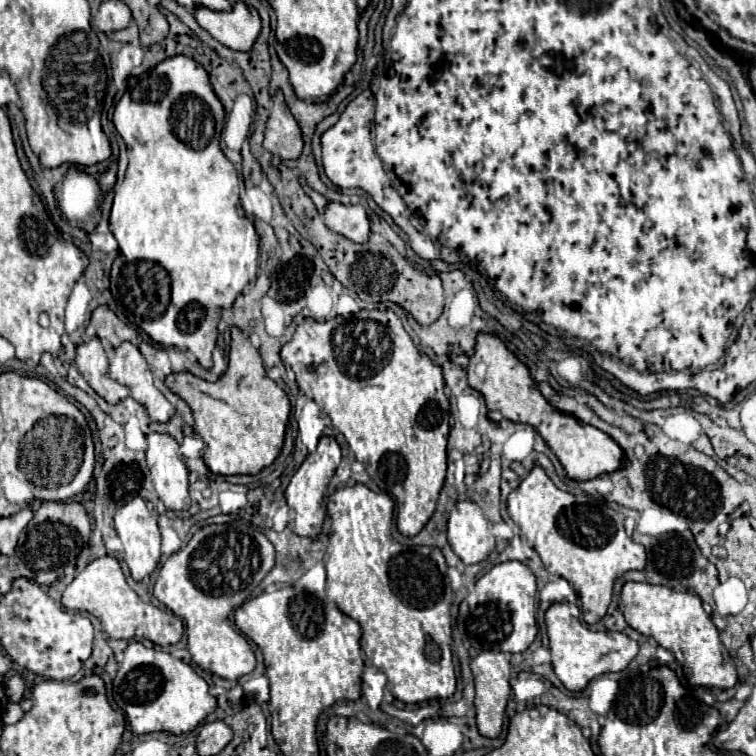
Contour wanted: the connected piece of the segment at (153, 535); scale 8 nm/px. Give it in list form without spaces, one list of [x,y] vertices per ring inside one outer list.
[[[135,497],[133,501],[129,501],[127,505],[123,505],[117,515],[115,515],[115,531],[123,541],[125,547],[125,563],[131,569],[131,575],[135,581],[141,581],[145,577],[149,577],[155,567],[159,565],[159,557],[161,557],[161,533],[159,533],[159,525],[157,525],[157,515],[149,511],[147,503],[141,497]]]

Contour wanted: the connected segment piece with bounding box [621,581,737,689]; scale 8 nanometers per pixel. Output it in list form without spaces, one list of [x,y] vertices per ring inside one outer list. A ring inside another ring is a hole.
[[[627,581],[621,591],[625,621],[645,637],[653,637],[661,647],[671,651],[683,665],[685,677],[691,685],[729,689],[737,685],[735,661],[723,647],[719,631],[705,613],[703,603],[693,593],[679,593],[675,589],[651,583]]]

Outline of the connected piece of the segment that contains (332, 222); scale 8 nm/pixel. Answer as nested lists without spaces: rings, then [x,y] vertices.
[[[329,203],[323,213],[325,225],[335,233],[351,239],[353,243],[367,243],[371,235],[371,221],[361,205]]]

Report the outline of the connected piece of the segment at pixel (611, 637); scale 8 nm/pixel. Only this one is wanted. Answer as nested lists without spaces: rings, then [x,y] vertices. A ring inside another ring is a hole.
[[[553,603],[545,613],[545,627],[549,635],[549,649],[553,655],[555,675],[569,691],[583,691],[585,685],[597,675],[623,671],[639,651],[639,643],[623,633],[589,631],[577,617],[569,613],[569,603]]]

